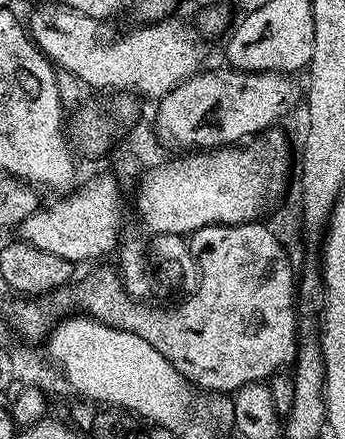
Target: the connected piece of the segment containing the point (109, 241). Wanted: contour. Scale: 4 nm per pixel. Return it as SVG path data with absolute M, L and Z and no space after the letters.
M117 174L94 175L87 183L79 182L76 189L65 197L58 197L51 207L39 206L24 221L19 223L17 234L28 245L56 253L69 263L81 265L89 259L98 259L120 243L118 234L122 231L122 191L118 188L120 179Z

